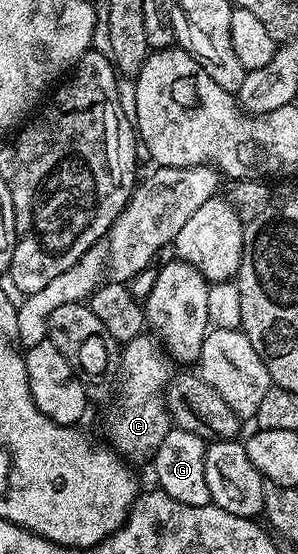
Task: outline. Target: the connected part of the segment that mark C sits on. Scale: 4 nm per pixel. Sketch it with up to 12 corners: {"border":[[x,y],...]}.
{"border":[[123,343],[120,407],[104,422],[125,460],[151,459],[174,429],[168,351]]}

